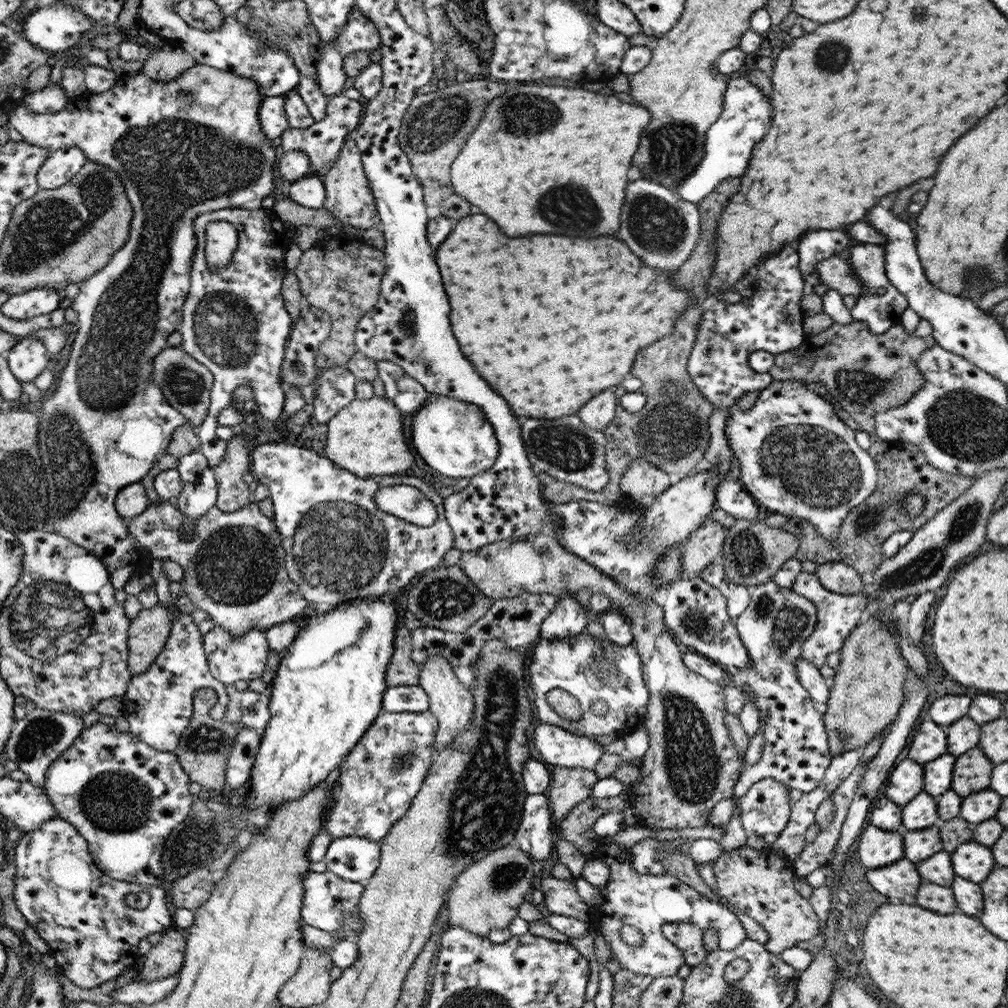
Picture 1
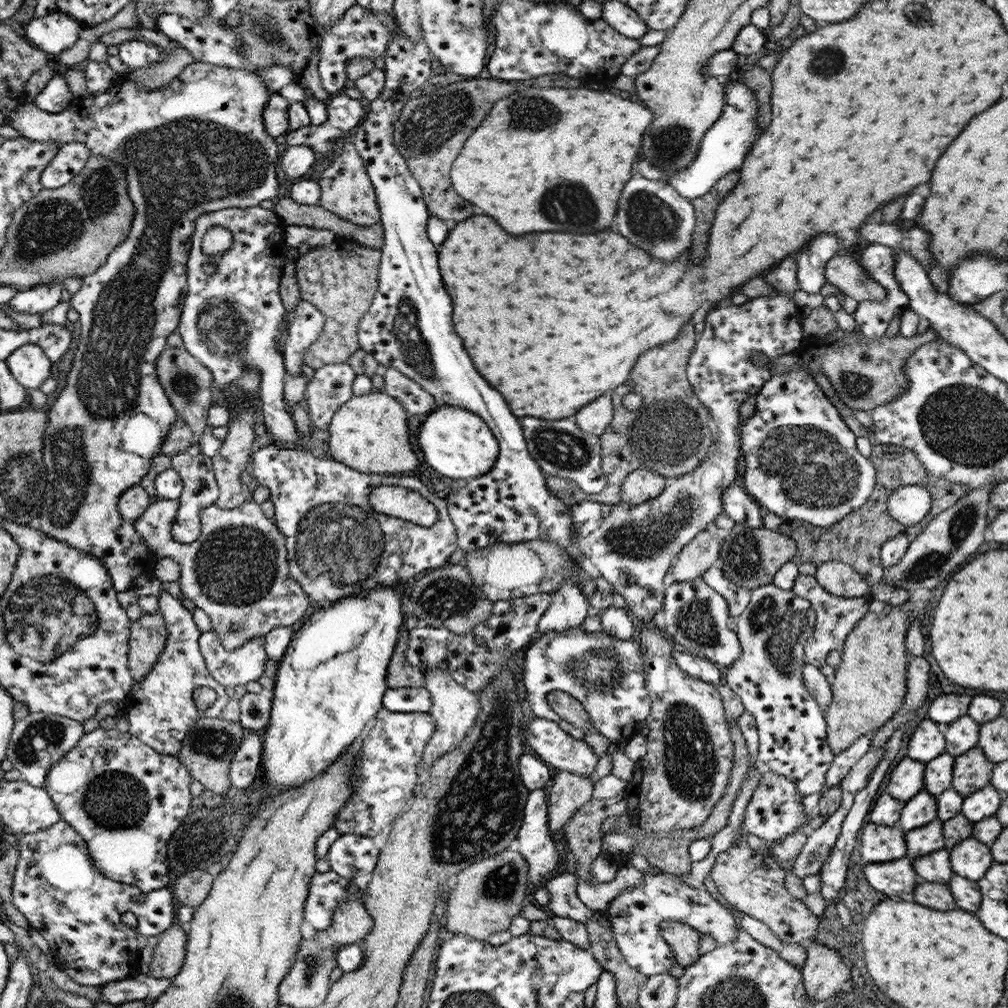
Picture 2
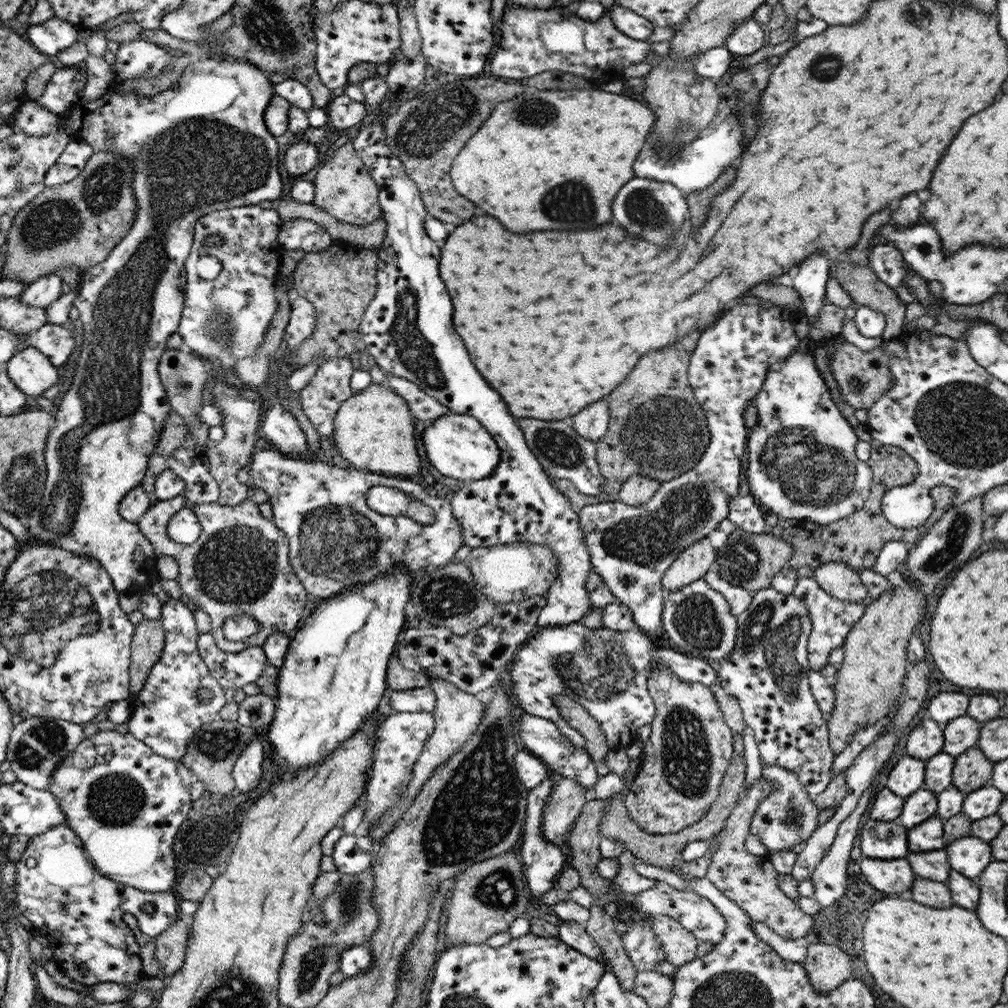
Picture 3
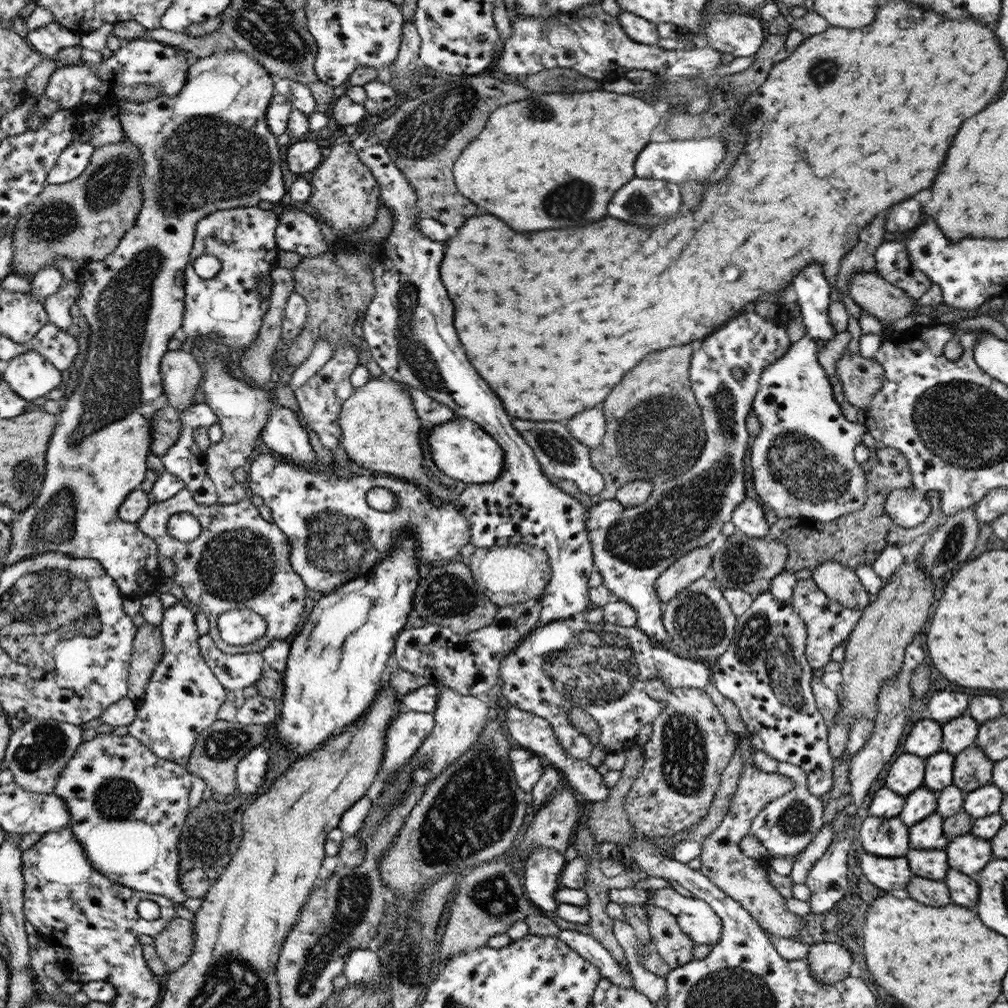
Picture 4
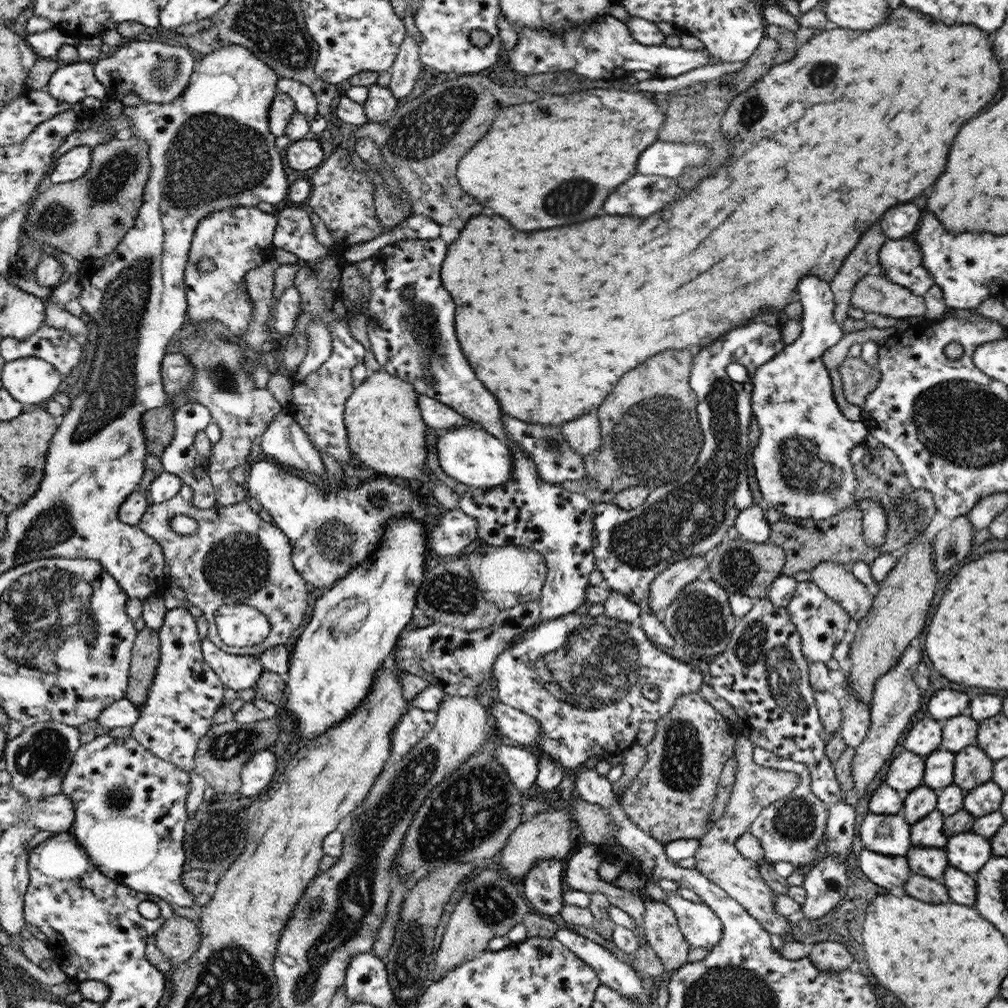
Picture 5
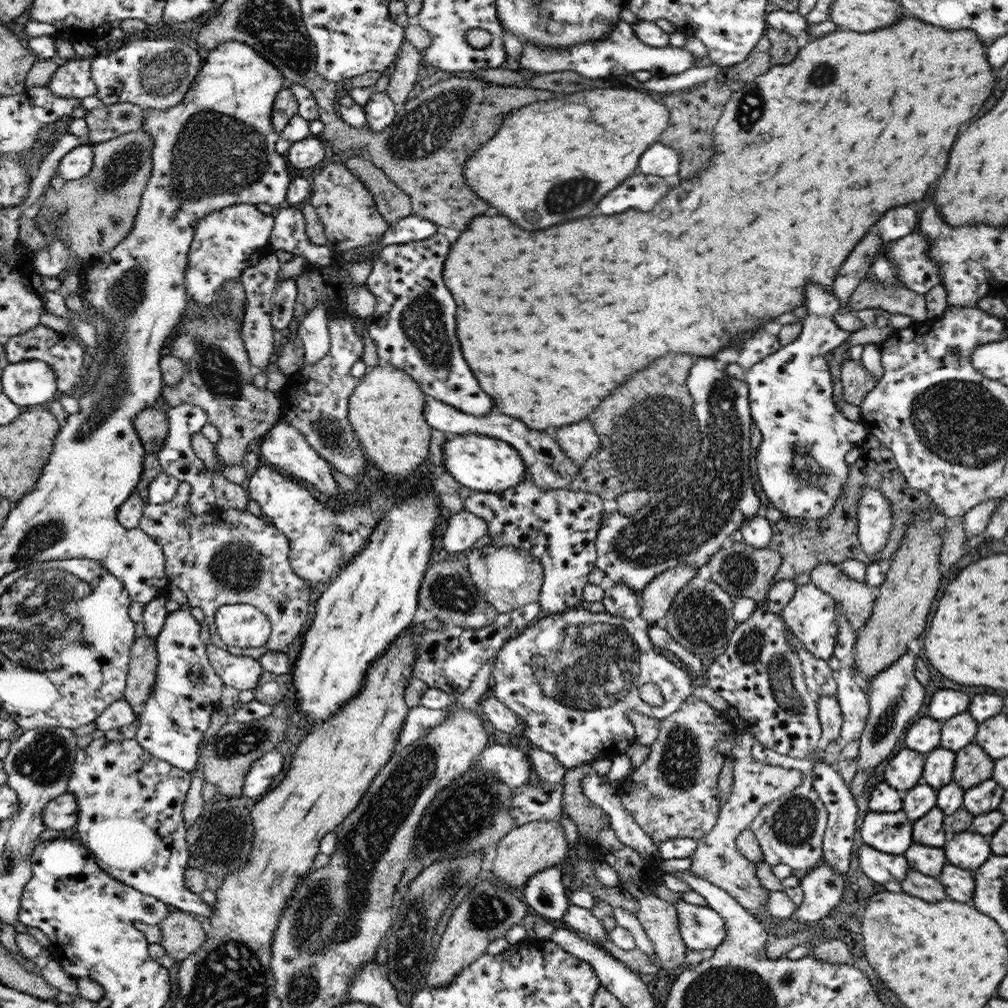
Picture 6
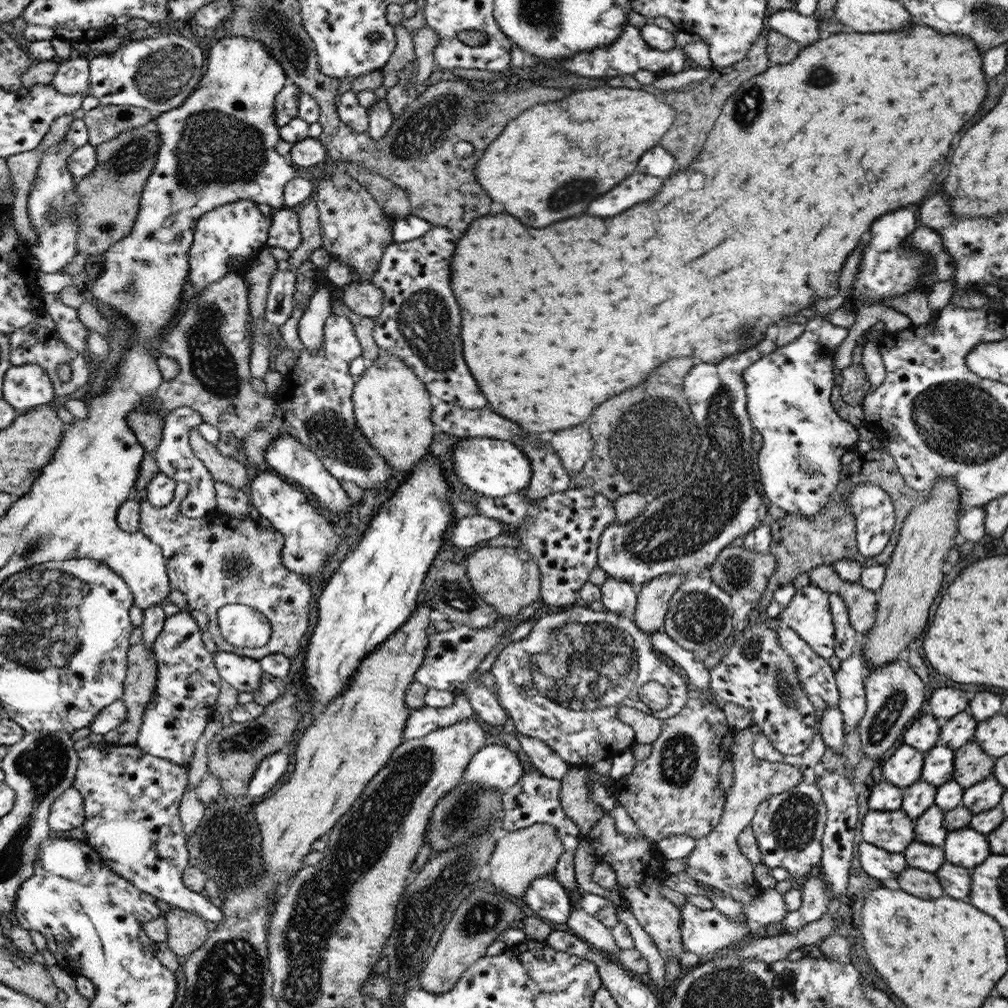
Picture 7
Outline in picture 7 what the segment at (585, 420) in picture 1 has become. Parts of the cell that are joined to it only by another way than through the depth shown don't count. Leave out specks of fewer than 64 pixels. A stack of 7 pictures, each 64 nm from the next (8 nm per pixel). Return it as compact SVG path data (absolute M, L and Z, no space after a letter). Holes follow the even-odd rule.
M580 426L560 430L554 434L549 444L558 454L564 470L572 479L590 461L594 445L587 428L580 428Z

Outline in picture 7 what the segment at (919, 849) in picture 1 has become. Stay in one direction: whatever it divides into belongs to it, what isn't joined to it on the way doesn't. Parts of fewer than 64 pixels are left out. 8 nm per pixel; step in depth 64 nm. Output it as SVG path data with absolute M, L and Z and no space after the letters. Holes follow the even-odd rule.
M935 805L921 816L918 816L914 820L915 841L943 847L948 835L948 830L943 825L944 816L945 813Z

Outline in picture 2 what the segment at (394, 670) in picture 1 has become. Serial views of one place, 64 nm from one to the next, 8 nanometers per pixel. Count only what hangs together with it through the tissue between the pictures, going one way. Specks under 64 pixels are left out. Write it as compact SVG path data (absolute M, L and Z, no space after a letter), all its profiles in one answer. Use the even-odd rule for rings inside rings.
M403 632L396 644L387 668L386 682L389 688L418 688L424 684L424 673L406 662L406 634Z

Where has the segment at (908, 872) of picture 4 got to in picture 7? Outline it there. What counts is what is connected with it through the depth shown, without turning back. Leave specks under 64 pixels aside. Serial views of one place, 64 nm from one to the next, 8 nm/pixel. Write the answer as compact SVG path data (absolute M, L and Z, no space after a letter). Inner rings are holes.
M862 842L858 846L858 854L858 860L866 873L881 881L896 878L907 867L903 853L886 852L868 842Z

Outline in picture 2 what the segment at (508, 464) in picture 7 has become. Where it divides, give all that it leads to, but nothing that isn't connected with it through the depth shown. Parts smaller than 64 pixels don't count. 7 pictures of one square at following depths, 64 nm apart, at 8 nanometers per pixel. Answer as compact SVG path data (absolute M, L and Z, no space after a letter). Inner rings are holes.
M439 402L438 408L422 419L418 443L426 462L452 479L469 480L488 474L499 454L499 444L480 416L466 408Z

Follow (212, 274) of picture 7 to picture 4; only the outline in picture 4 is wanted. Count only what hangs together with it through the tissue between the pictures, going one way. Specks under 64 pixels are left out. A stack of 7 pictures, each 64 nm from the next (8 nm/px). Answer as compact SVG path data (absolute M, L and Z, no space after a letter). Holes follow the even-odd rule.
M258 205L219 210L199 220L191 262L186 268L188 299L182 338L202 343L210 333L216 342L220 335L220 342L226 344L222 356L228 356L242 346L249 348L258 339L258 331L270 310L269 298L259 296L260 277L271 275L279 260L279 246L275 240L278 226L277 210L263 210ZM204 254L216 256L221 262L220 271L214 278L203 279L194 272L194 260Z

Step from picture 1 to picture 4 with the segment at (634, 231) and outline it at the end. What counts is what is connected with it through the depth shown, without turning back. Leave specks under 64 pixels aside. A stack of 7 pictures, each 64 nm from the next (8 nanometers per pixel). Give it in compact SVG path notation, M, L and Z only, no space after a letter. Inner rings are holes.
M644 177L632 178L626 186L622 186L610 200L608 204L608 214L614 218L622 218L630 224L638 224L638 226L654 226L658 224L662 218L672 218L682 204L681 187L676 183L660 180L647 179Z

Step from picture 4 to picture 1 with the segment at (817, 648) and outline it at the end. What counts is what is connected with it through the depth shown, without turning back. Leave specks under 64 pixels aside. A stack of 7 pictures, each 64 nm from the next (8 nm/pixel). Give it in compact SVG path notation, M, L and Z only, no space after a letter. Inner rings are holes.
M800 572L791 588L796 594L804 596L814 603L817 614L817 623L812 634L804 640L801 648L801 658L814 663L819 668L827 662L828 654L840 651L846 637L854 630L858 620L862 618L868 599L864 593L844 594L830 592L824 588L815 574Z

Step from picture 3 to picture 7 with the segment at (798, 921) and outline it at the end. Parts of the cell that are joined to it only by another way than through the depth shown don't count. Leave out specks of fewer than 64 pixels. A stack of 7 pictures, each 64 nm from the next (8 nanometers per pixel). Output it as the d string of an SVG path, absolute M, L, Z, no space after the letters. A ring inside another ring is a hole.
M752 726L735 732L730 756L734 781L730 791L727 792L724 813L710 835L696 840L694 850L685 858L686 866L683 870L696 882L718 888L720 891L728 893L740 904L752 903L762 893L761 887L754 878L755 864L744 857L737 846L740 832L752 822L760 802L778 796L786 790L791 790L802 781L801 773L794 765L773 763L754 756L752 750L756 733L757 730Z

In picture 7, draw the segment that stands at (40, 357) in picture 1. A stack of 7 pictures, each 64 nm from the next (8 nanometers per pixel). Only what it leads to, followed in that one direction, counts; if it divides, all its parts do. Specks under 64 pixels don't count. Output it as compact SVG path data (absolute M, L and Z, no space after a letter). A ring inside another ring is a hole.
M26 364L25 366L18 367L11 366L6 378L3 380L2 398L16 408L18 415L26 414L26 412L34 407L55 402L54 382L47 376L46 370L42 369L39 365Z

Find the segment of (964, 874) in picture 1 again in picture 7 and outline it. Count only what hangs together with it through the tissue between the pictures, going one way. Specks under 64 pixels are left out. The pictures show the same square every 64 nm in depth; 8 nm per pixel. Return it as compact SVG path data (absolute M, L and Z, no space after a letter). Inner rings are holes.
M969 826L948 831L944 845L946 860L964 868L974 868L990 856L988 840Z

